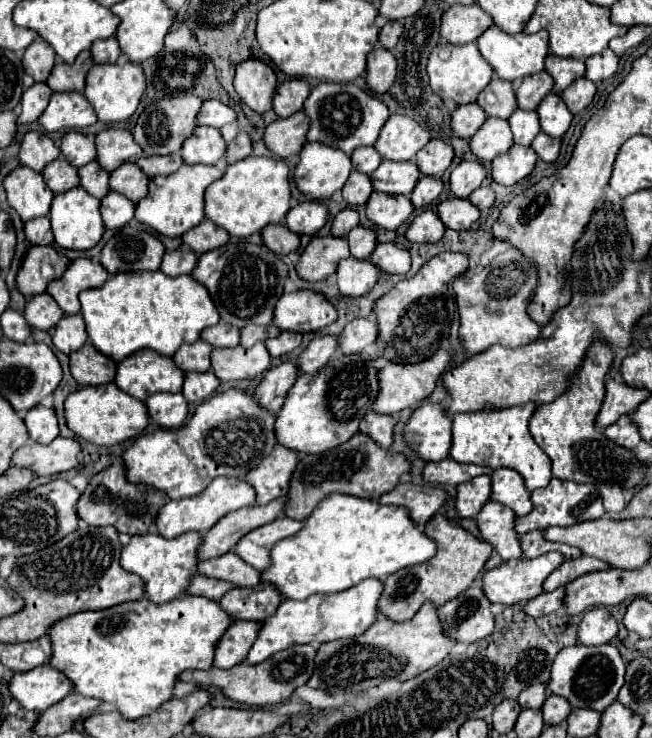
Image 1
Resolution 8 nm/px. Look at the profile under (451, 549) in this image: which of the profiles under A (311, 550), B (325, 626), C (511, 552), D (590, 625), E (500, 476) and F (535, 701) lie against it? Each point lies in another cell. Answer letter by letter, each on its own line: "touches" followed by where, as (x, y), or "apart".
A: touches (421, 562)
B: touches (379, 598)
C: touches (487, 542)
D: apart
E: apart
F: apart

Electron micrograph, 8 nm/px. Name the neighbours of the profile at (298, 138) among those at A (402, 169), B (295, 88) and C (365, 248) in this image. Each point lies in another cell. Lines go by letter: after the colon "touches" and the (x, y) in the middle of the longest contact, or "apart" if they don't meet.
A: apart
B: touches (290, 115)
C: apart

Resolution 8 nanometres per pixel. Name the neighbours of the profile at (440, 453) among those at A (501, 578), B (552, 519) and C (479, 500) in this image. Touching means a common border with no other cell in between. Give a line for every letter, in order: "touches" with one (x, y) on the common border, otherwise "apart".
A: apart
B: apart
C: apart

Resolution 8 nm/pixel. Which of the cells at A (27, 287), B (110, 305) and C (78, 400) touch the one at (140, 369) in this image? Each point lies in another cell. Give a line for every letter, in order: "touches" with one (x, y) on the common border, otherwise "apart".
A: apart
B: touches (145, 348)
C: touches (127, 393)

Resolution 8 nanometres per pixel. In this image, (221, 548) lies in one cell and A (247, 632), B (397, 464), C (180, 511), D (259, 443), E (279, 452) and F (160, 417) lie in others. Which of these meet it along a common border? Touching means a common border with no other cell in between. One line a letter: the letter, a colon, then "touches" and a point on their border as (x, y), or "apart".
A: apart
B: touches (285, 505)
C: touches (226, 514)
D: apart
E: touches (270, 501)
F: apart

